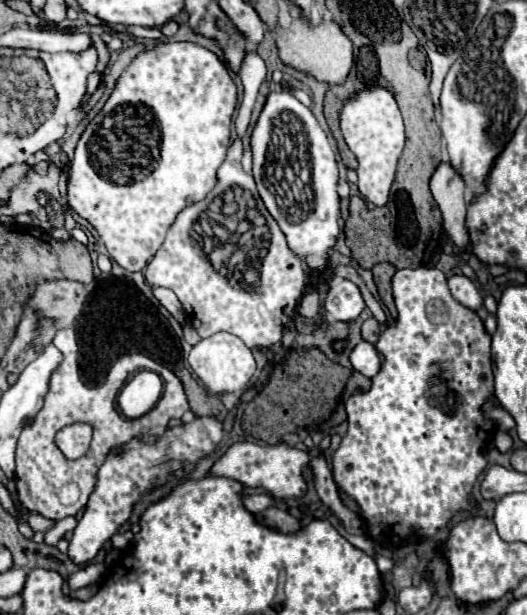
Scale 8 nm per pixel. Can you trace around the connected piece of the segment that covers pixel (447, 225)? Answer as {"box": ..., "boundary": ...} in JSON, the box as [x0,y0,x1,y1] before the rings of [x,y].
{"box":[430,164,470,262],"boundary":[[[440,164],[430,180],[430,190],[434,200],[440,206],[444,218],[444,230],[448,232],[450,240],[460,248],[460,262],[468,262],[470,254],[466,248],[470,244],[468,230],[466,230],[466,188],[462,178],[454,172],[450,164]]]}

